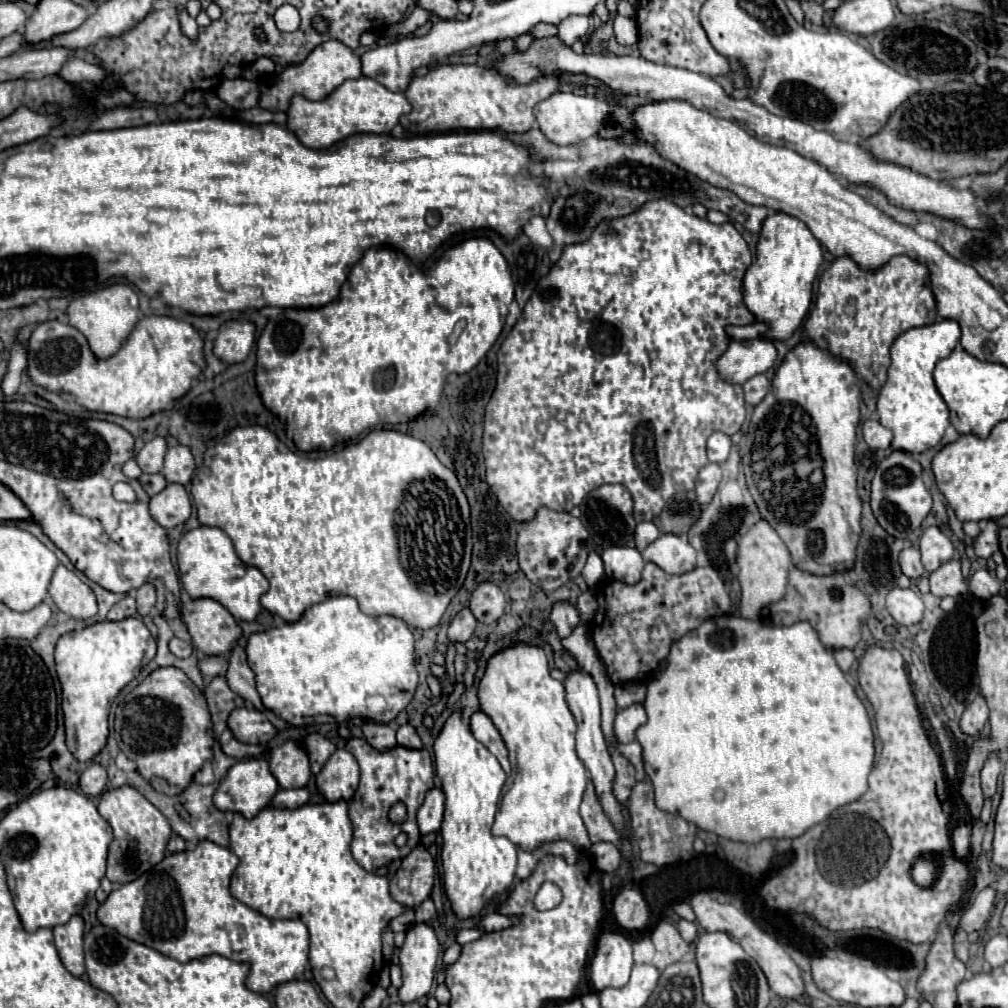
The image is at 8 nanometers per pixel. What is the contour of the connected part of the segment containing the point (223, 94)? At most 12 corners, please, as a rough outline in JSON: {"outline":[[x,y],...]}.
{"outline":[[225,78],[217,96],[235,110],[255,108],[259,84]]}

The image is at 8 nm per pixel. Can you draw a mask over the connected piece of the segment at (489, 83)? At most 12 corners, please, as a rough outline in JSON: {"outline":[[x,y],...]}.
{"outline":[[441,64],[413,78],[413,134],[523,134],[557,76],[515,84],[493,68]]}

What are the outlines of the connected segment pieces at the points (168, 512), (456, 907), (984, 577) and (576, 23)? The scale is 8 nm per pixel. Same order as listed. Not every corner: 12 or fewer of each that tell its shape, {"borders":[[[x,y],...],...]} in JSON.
{"borders":[[[167,484],[149,502],[163,528],[191,516],[191,500],[181,484]],[[453,712],[435,740],[443,884],[459,920],[515,880],[491,826],[501,764]],[[978,569],[969,578],[969,590],[979,598],[999,592],[999,580]],[[569,16],[557,28],[557,38],[571,46],[587,30],[587,16]]]}

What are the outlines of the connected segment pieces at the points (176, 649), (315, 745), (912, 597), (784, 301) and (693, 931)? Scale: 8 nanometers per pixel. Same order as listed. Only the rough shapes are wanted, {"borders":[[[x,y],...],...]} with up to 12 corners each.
{"borders":[[[173,638],[169,642],[177,658],[189,658],[193,654],[191,642]],[[321,734],[303,742],[309,750],[311,772],[317,774],[335,744]],[[893,588],[887,610],[899,626],[923,618],[923,600],[911,588]],[[765,218],[743,278],[763,338],[793,336],[821,244],[801,220]],[[679,920],[677,930],[685,942],[697,938],[693,922]]]}

